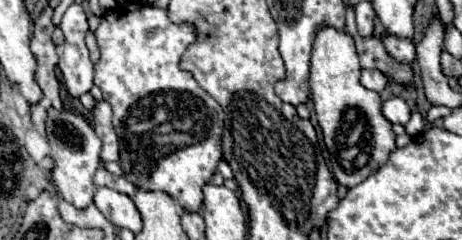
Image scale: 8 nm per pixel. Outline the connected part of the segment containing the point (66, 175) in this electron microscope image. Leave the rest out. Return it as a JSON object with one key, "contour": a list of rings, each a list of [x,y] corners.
{"contour":[[[49,108],[47,110],[47,124],[45,124],[45,132],[47,132],[47,142],[49,142],[49,158],[53,160],[53,168],[51,168],[51,182],[57,188],[57,192],[71,202],[77,208],[87,208],[89,204],[93,204],[93,194],[95,194],[95,184],[93,184],[93,174],[97,170],[97,166],[101,166],[101,162],[97,164],[97,156],[101,152],[101,140],[95,134],[93,126],[83,120],[83,116],[73,114],[71,110],[57,110],[57,108]]]}

